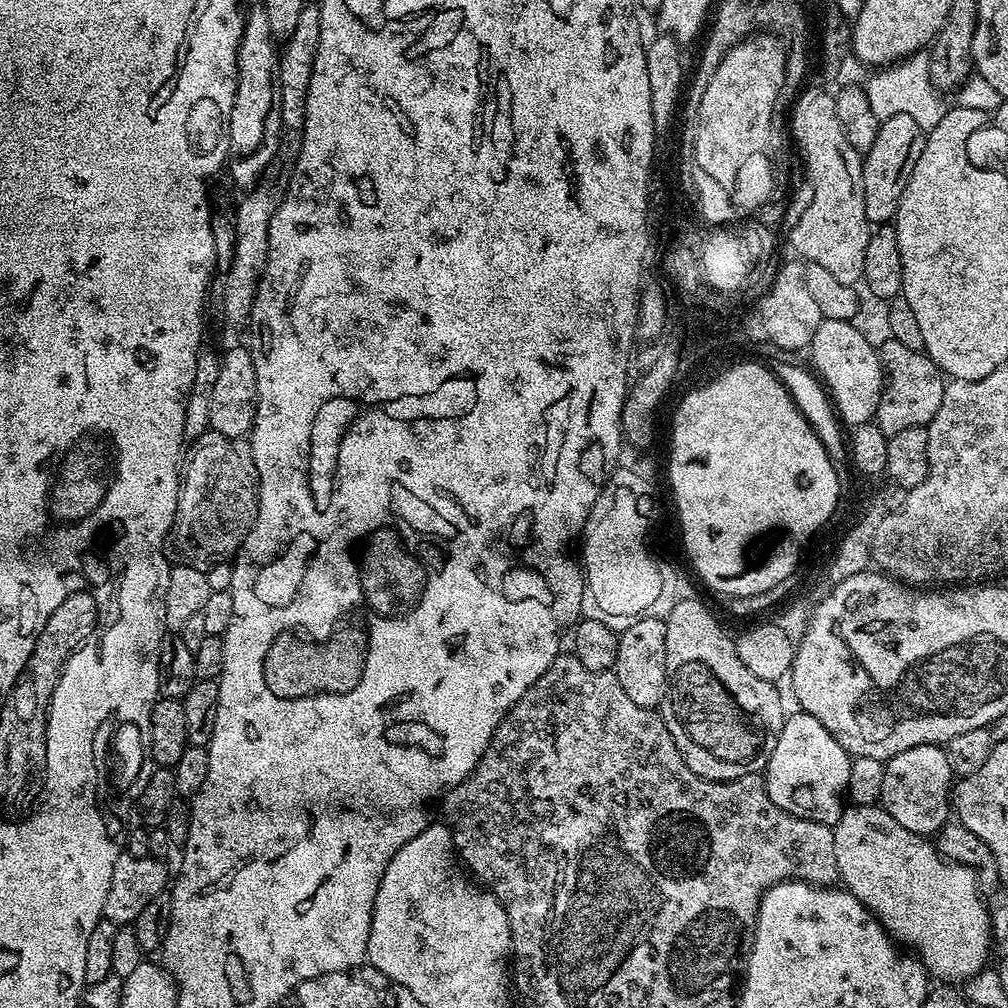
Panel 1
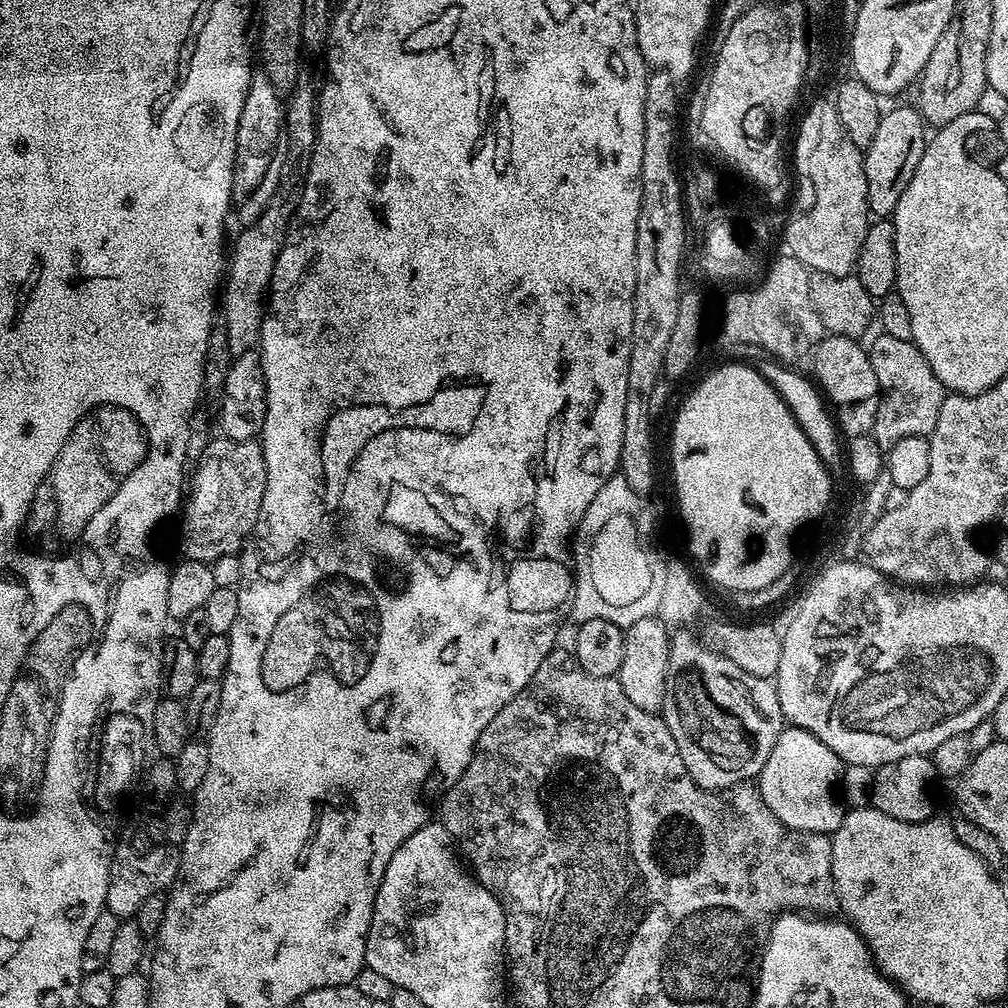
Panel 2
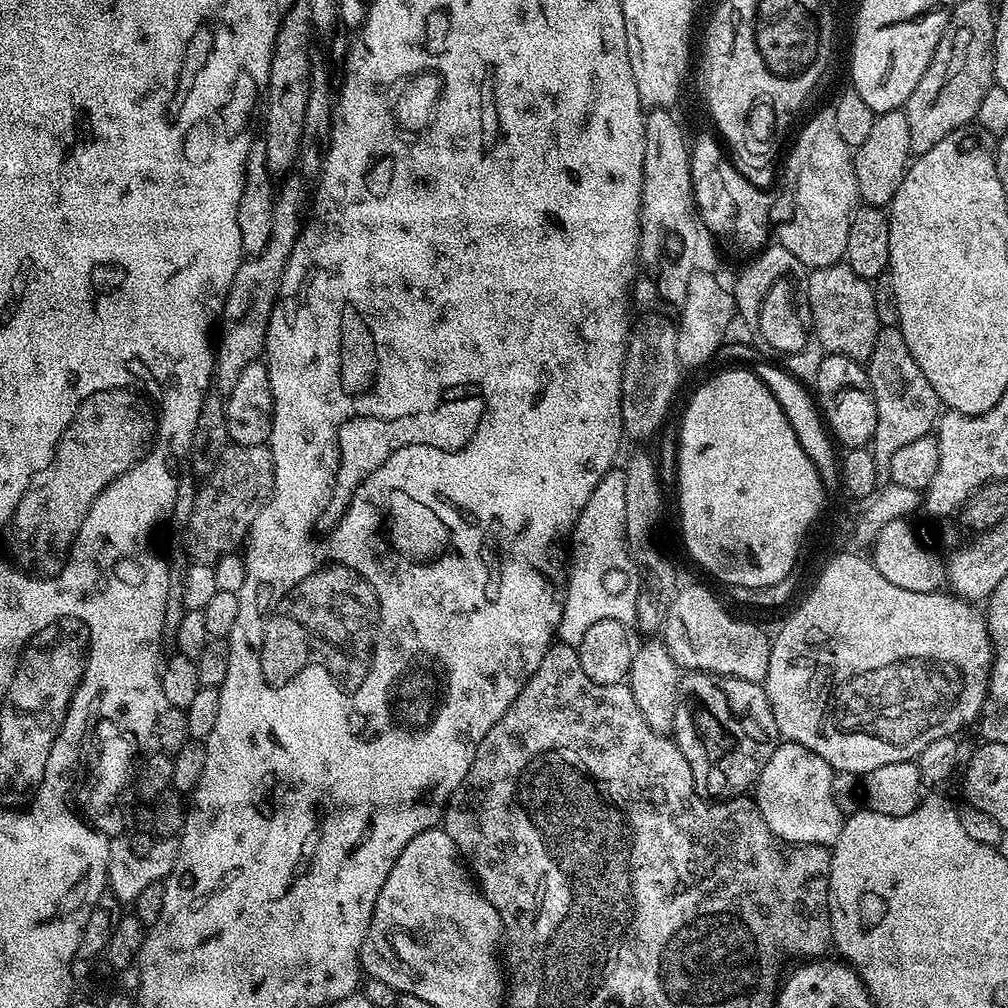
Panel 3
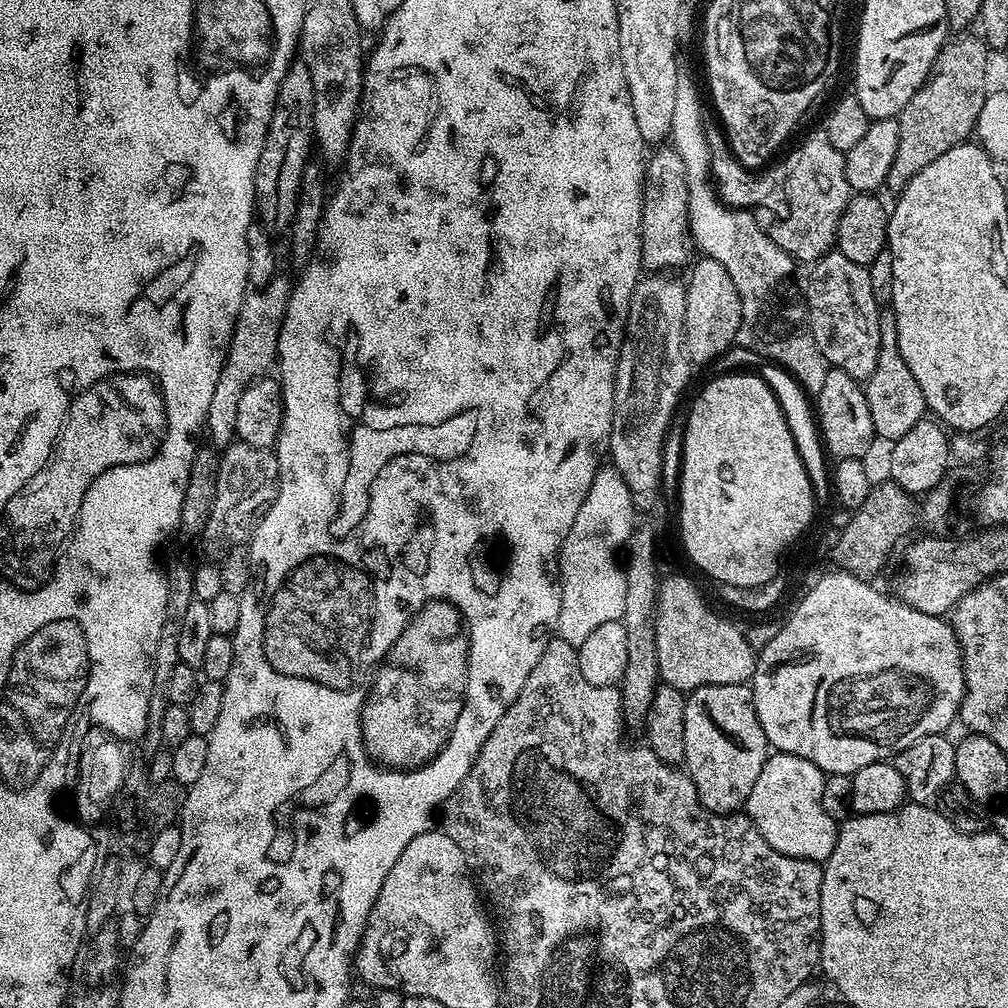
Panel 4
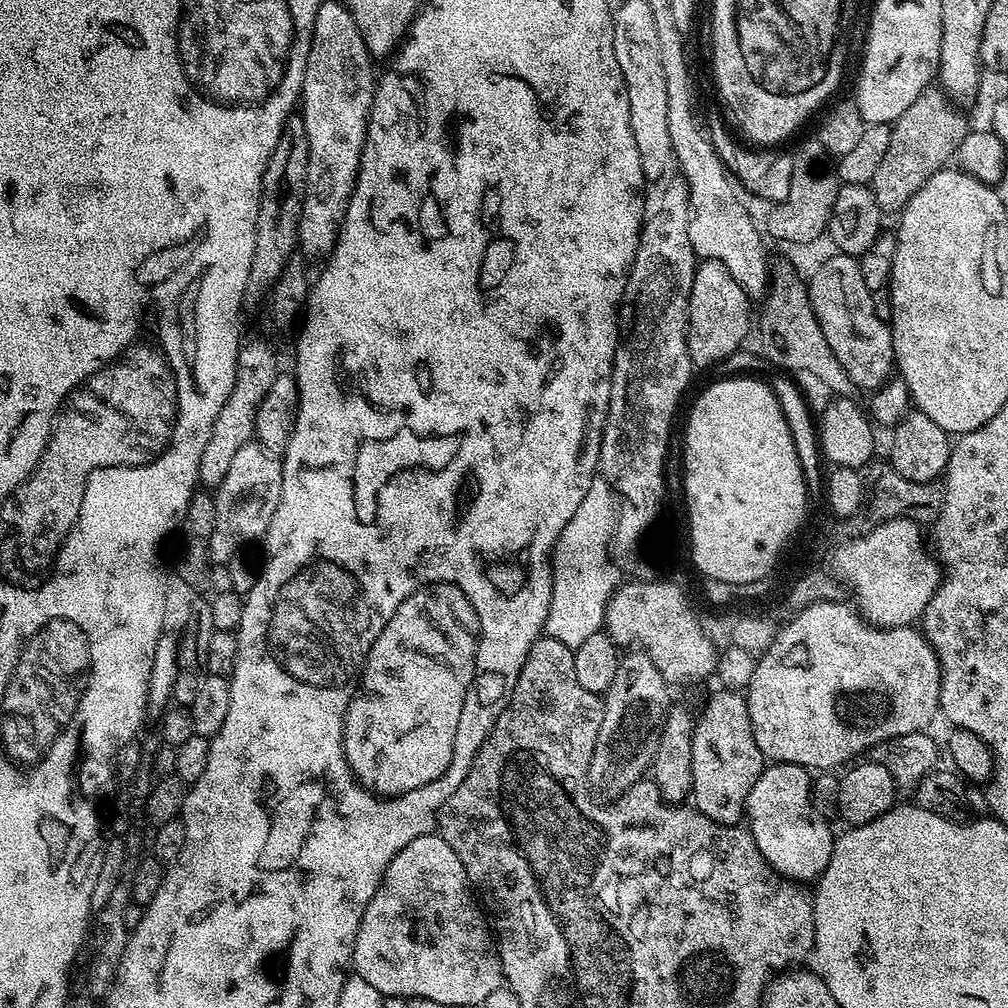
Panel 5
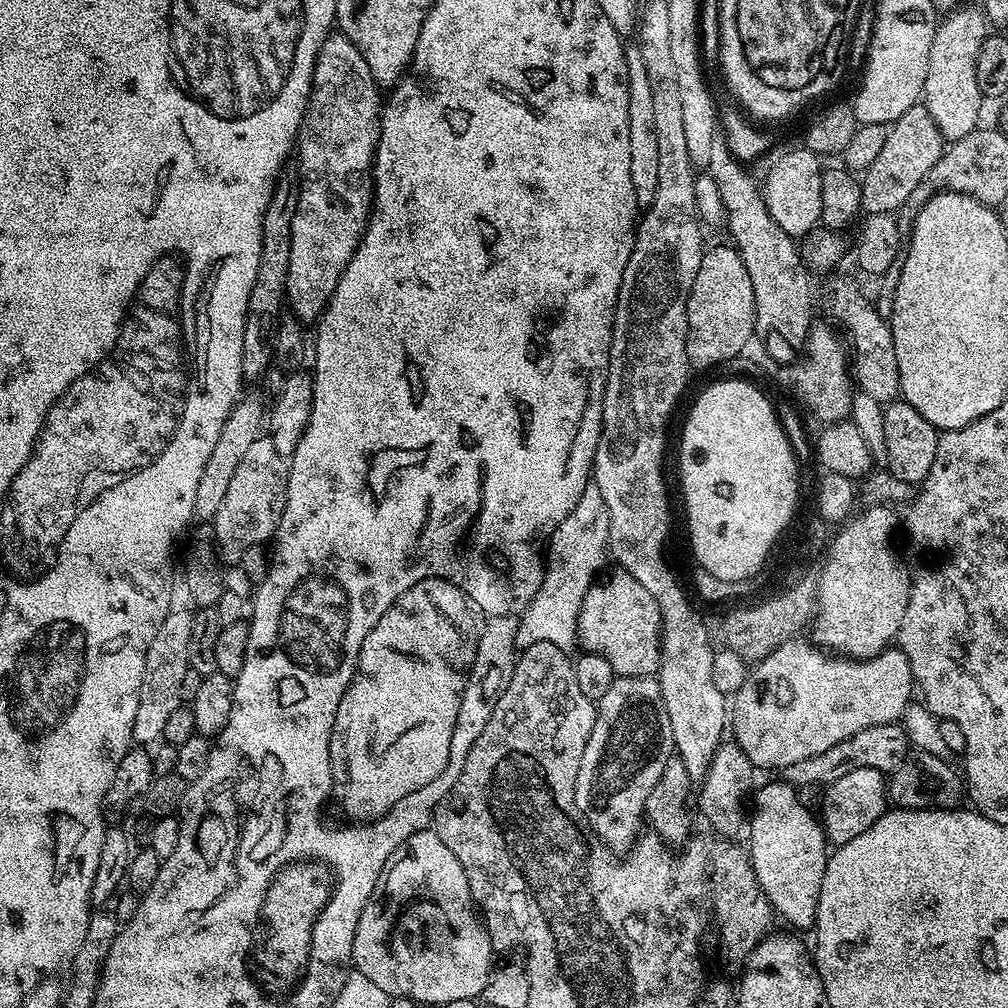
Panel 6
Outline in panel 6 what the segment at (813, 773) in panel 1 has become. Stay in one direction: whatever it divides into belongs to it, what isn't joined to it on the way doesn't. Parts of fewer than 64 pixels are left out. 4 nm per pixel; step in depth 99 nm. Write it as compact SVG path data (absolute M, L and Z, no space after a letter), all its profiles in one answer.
M777 782L777 784L764 784L760 789L757 787L754 792L754 804L756 800L756 813L751 813L750 823L747 825L748 828L748 840L752 843L752 848L750 847L750 855L752 857L752 865L754 866L754 874L756 875L756 881L760 889L766 894L766 898L772 904L773 913L777 917L780 916L788 924L793 924L796 928L808 928L811 929L816 922L816 911L818 910L818 894L822 890L822 878L826 874L826 866L828 865L828 858L830 855L830 841L824 834L824 828L819 819L816 820L812 815L814 815L813 809L809 807L804 800L800 801L801 793L797 791L793 785L786 784L783 782Z

